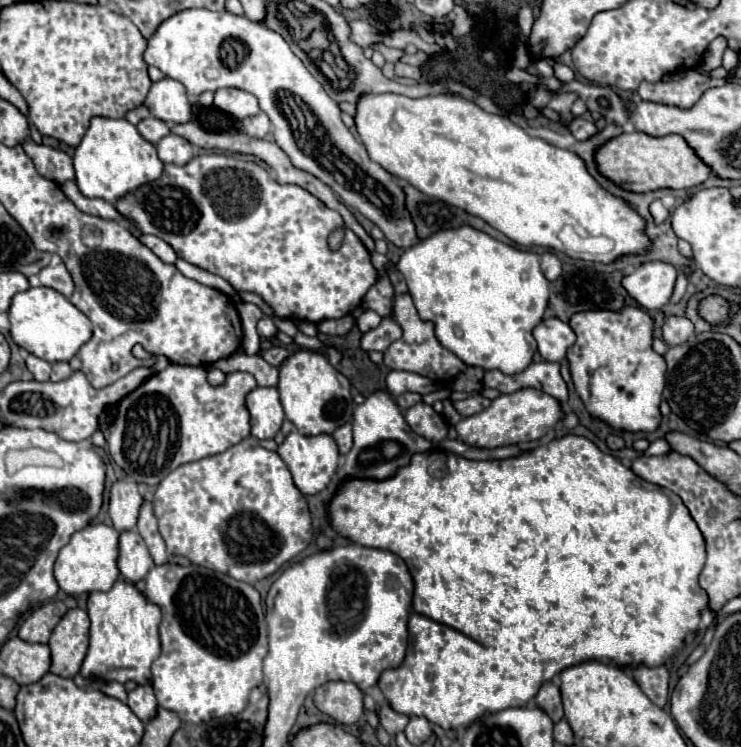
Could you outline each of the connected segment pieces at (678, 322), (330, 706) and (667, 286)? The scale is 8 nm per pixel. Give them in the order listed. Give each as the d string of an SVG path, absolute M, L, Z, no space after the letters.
M670 316L662 326L662 334L664 334L664 342L668 346L678 346L678 344L684 344L694 334L694 326L684 316L682 318Z
M326 682L314 690L314 704L320 712L340 724L356 724L364 714L362 690L352 682Z
M642 262L632 274L622 278L622 286L642 308L656 310L672 298L676 272L678 270L668 262Z

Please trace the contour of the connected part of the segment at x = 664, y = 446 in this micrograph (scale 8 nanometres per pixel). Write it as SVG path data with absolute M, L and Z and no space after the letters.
M654 440L644 454L646 454L646 456L660 456L660 454L666 454L666 452L670 452L668 442L666 442L666 440Z

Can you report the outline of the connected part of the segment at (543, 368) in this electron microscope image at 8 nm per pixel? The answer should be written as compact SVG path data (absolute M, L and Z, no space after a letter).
M532 362L524 372L512 376L502 374L500 370L488 370L484 376L484 386L496 388L500 394L512 394L522 388L536 388L554 396L558 402L566 402L568 398L566 382L560 376L558 362Z

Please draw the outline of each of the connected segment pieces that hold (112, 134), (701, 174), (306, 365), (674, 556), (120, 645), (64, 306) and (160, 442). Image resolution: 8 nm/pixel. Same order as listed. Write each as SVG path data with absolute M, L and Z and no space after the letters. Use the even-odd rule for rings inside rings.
M94 116L90 128L74 152L76 184L84 196L116 202L126 192L156 180L162 174L162 162L156 154L156 146L140 136L134 124L126 118Z
M624 132L602 144L596 150L594 160L602 176L606 176L622 190L638 194L660 188L692 188L710 176L710 168L700 158L696 158L694 150L684 142L684 138L676 134L654 138L644 132Z
M298 350L278 366L278 372L280 380L276 388L280 392L284 414L300 434L332 434L338 426L352 420L354 402L350 394L350 382L328 362L324 354L314 350Z
M568 434L548 444L526 450L520 456L504 460L468 460L444 450L414 454L408 466L398 468L398 472L386 480L342 480L328 502L328 520L332 520L332 530L336 534L350 538L352 542L362 546L390 550L406 562L414 578L412 606L418 614L412 612L408 620L408 652L402 666L384 670L378 678L378 688L396 712L402 712L406 716L424 716L444 730L470 726L484 712L526 706L538 692L542 682L552 680L552 676L560 674L564 668L586 660L614 662L618 666L660 666L684 648L684 638L688 634L700 628L702 612L706 610L708 602L706 592L698 586L698 576L706 558L704 538L682 500L674 492L642 480L630 468L624 468L614 456L604 454L594 442L584 436Z
M118 580L110 592L90 592L88 596L90 616L90 648L84 658L80 674L84 678L96 678L98 682L128 682L150 684L150 664L160 656L160 608L146 600L146 596L130 582ZM116 670L128 670L128 674L112 674Z
M46 286L18 292L12 298L8 318L10 318L12 340L20 348L28 350L38 358L44 358L46 362L70 360L80 350L80 346L88 342L92 336L90 320L68 298L64 298L54 288L46 288Z
M170 364L120 400L118 418L108 436L108 450L132 480L156 486L178 466L220 454L244 440L250 434L244 398L256 386L248 372L234 372L226 376L222 386L214 388L206 382L202 366Z

